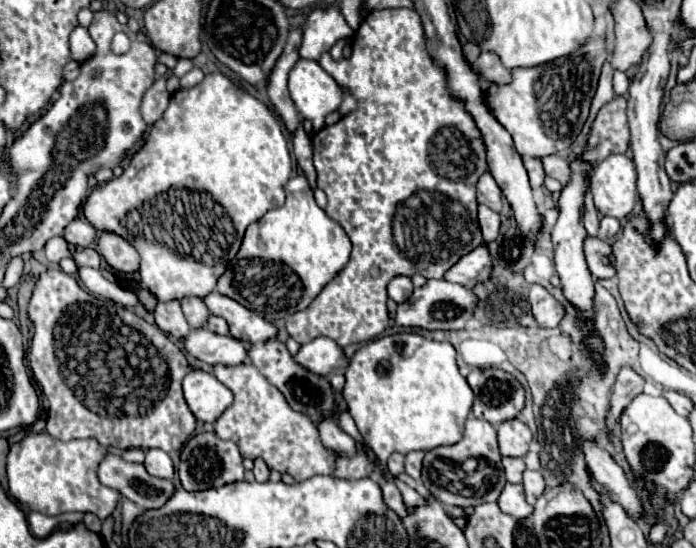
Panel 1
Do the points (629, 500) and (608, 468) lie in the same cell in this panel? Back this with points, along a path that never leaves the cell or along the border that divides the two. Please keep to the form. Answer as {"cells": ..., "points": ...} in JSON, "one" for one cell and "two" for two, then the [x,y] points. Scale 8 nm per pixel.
{"cells":"one","points":[[618,484]]}

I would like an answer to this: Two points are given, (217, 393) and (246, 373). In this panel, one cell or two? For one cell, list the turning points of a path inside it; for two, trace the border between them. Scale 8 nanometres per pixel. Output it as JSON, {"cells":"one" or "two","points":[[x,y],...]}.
{"cells":"two","points":[[211,426],[233,403],[233,393],[226,385],[220,383],[213,373]]}

